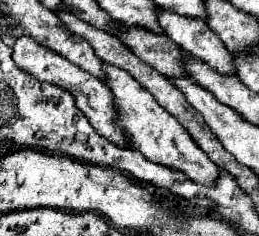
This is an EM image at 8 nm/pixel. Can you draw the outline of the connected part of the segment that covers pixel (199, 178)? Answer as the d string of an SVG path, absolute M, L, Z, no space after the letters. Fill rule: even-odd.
M104 64L104 70L108 74L106 82L114 94L116 108L120 110L118 112L120 114L120 126L130 136L130 148L140 150L150 162L156 162L156 164L184 172L196 184L212 186L212 182L216 182L216 178L220 176L220 170L218 170L218 166L214 166L214 162L210 158L206 158L204 150L196 146L196 142L182 128L182 124L172 114L168 114L154 100L154 96L148 90L144 90L128 72L124 72L112 64Z

